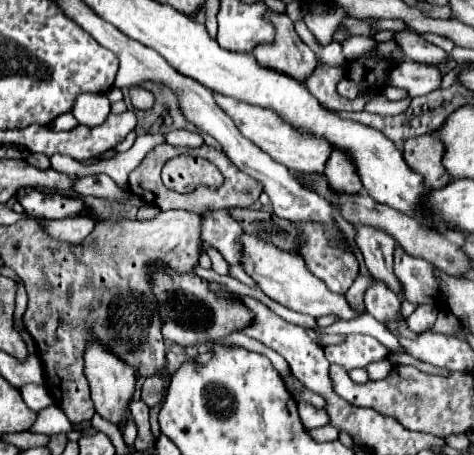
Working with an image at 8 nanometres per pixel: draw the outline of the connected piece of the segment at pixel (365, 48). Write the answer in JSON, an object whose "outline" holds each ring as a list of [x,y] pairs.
{"outline":[[[350,36],[346,42],[342,42],[342,52],[346,60],[356,60],[362,56],[368,56],[376,48],[376,42],[366,36]]]}

